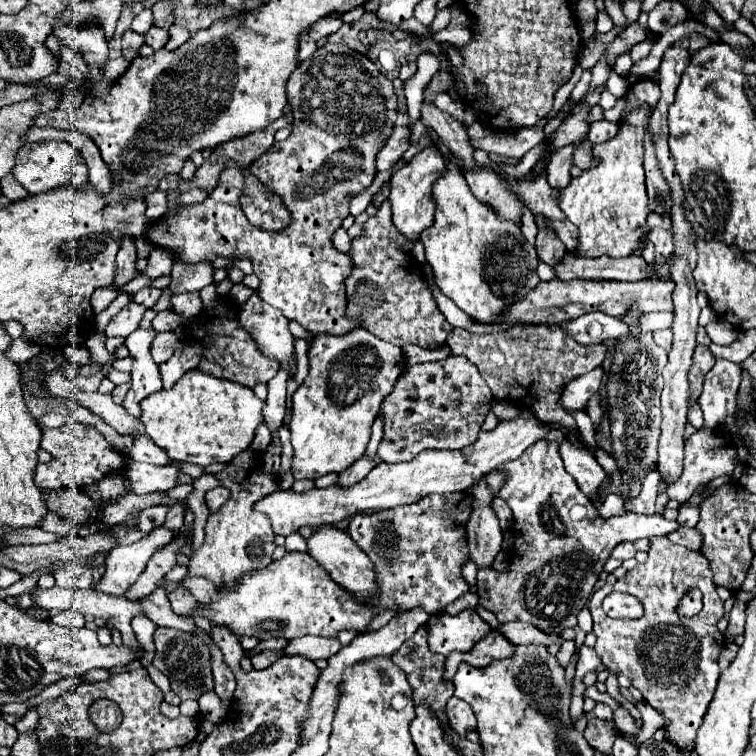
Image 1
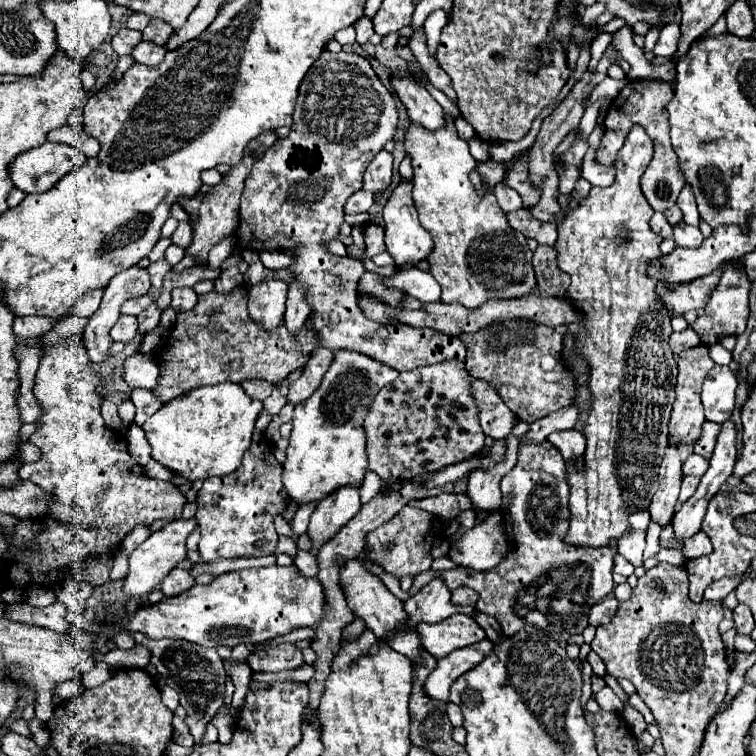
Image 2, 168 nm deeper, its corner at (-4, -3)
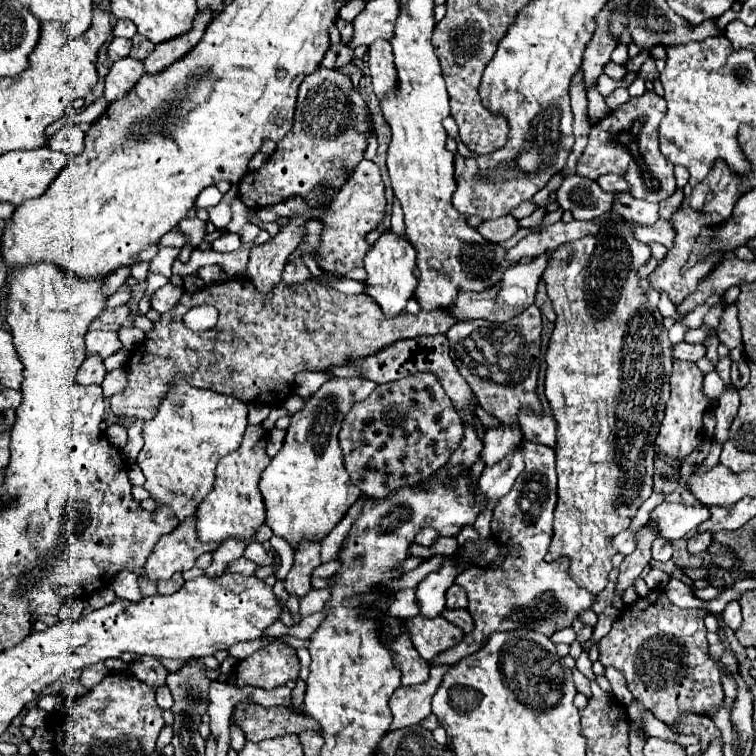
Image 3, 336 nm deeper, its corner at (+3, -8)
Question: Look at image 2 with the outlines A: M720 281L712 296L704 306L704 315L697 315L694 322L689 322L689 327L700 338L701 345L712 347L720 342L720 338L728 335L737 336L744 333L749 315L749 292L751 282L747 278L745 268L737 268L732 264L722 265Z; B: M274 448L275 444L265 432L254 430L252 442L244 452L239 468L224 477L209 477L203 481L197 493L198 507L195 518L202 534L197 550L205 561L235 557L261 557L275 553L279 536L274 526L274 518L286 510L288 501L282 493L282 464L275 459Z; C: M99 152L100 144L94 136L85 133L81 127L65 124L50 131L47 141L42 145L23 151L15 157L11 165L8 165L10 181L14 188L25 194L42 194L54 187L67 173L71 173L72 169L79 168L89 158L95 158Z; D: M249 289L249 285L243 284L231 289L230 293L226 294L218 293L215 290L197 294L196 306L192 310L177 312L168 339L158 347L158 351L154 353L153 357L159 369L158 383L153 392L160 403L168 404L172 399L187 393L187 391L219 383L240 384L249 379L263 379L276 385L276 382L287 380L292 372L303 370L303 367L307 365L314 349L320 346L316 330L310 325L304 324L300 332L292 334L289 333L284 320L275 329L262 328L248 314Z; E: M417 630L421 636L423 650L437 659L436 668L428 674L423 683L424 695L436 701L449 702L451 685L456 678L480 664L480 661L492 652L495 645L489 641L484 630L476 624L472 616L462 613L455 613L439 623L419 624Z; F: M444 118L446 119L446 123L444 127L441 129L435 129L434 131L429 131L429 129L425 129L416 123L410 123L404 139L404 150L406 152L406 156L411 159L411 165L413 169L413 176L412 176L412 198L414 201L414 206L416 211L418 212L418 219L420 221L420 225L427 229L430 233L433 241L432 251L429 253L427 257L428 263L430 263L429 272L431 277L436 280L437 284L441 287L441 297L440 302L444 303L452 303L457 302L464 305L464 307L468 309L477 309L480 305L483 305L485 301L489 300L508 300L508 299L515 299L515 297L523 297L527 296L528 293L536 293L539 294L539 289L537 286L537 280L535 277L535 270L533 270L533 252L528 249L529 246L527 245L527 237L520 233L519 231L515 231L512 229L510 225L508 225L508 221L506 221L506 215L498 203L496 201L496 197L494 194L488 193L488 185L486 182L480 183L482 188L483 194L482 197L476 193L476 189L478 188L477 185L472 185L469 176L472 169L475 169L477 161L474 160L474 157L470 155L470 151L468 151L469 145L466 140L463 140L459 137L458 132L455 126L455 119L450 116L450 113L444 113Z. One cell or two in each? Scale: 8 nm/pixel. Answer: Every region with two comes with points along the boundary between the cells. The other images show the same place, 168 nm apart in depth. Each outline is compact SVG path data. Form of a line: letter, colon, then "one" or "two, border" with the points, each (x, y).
A: one
B: one
C: two, border (47, 140), (71, 144), (88, 158)
D: one
E: two, border (486, 638), (466, 647), (455, 648), (446, 656), (437, 659)
F: one

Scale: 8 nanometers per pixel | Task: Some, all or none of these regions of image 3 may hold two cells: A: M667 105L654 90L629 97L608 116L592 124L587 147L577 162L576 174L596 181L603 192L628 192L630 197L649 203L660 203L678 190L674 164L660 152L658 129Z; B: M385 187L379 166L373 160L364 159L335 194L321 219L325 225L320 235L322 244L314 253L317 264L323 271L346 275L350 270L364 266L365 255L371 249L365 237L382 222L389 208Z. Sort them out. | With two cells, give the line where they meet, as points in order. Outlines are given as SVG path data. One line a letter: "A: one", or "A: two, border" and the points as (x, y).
A: two, border (596, 181), (605, 173), (615, 173), (625, 180), (627, 191)
B: one

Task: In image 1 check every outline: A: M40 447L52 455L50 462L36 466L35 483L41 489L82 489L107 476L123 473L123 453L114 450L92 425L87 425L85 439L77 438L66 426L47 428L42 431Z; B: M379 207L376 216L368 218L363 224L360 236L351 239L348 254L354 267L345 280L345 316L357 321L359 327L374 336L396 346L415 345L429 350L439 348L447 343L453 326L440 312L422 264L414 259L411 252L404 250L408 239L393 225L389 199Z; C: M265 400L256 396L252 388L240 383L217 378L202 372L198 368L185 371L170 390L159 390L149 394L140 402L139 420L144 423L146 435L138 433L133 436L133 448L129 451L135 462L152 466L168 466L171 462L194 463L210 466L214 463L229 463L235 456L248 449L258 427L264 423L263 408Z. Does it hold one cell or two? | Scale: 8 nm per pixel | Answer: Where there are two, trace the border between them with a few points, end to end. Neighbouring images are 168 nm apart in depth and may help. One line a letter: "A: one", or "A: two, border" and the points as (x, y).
A: one
B: one
C: two, border (146, 435), (160, 447), (173, 460)

